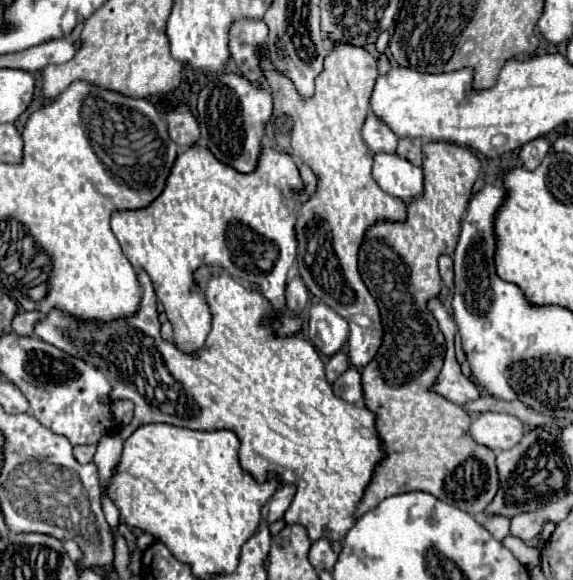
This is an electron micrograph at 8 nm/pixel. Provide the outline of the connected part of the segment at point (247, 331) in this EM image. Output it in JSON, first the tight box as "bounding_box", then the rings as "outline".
{"bounding_box":[35,269,383,541],"outline":[[[139,269],[137,279],[143,287],[137,313],[113,321],[83,321],[53,307],[35,323],[35,335],[99,369],[111,383],[111,399],[131,399],[135,403],[135,427],[139,423],[163,421],[201,431],[225,427],[237,433],[241,441],[239,463],[255,481],[263,483],[267,481],[267,475],[275,475],[281,485],[297,487],[283,519],[289,525],[303,525],[311,541],[321,537],[341,541],[355,523],[353,507],[361,499],[363,489],[373,475],[373,467],[383,457],[375,431],[375,415],[365,405],[345,403],[333,395],[331,385],[325,379],[319,351],[297,335],[279,337],[273,329],[275,309],[259,291],[249,291],[225,273],[211,277],[203,285],[203,295],[211,311],[211,333],[201,349],[187,353],[181,351],[175,341],[165,341],[161,337],[155,291],[149,275]]]}

